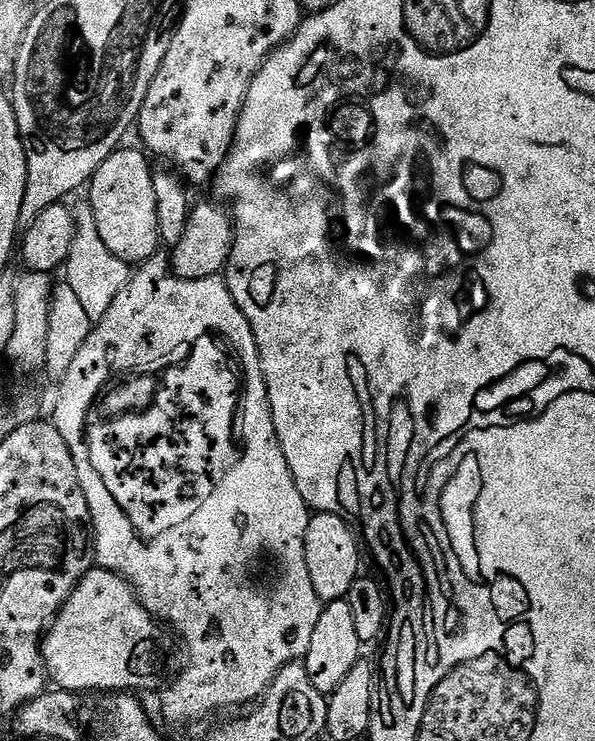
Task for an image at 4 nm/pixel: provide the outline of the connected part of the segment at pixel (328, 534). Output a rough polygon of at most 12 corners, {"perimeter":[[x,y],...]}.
{"perimeter":[[329,512],[309,519],[304,565],[320,601],[361,575],[357,533]]}

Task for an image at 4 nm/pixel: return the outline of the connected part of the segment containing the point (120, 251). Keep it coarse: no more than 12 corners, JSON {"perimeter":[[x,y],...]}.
{"perimeter":[[117,148],[88,184],[99,237],[129,266],[161,247],[153,169]]}

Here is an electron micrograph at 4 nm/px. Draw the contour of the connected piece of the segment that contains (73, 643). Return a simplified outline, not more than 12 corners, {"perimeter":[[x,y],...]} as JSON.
{"perimeter":[[93,566],[42,637],[65,692],[141,694],[163,631]]}

